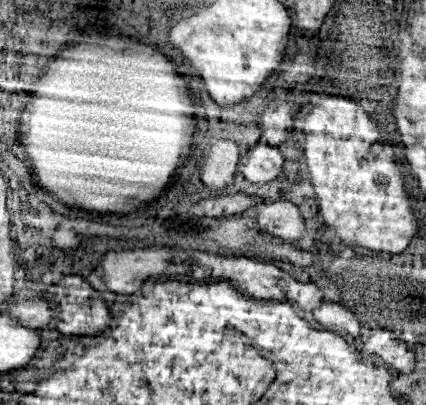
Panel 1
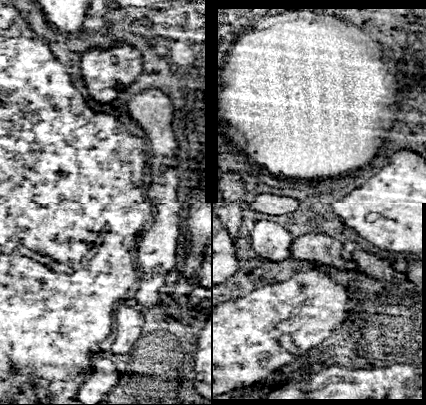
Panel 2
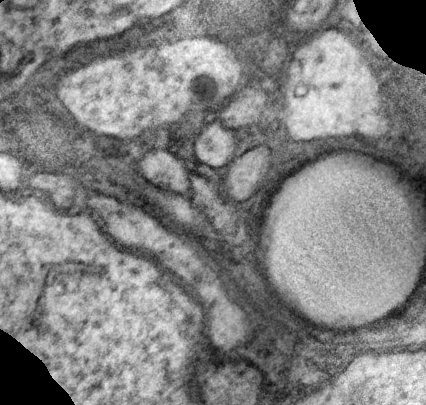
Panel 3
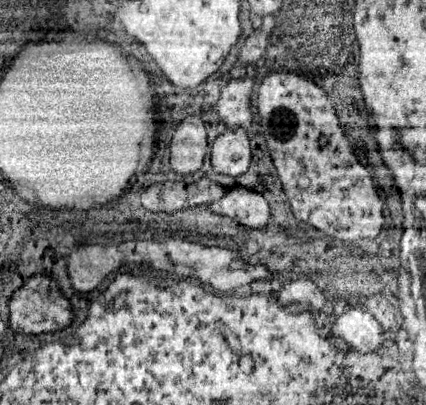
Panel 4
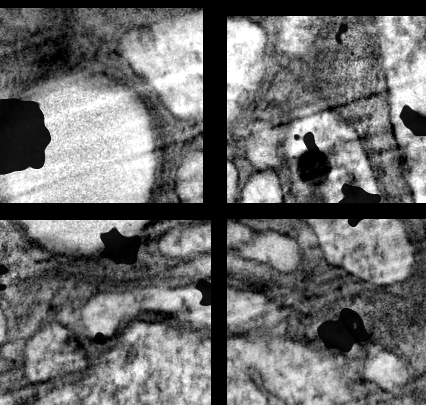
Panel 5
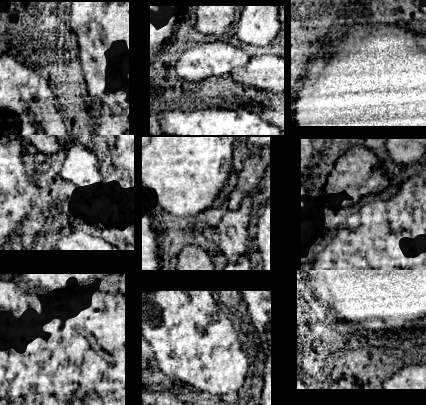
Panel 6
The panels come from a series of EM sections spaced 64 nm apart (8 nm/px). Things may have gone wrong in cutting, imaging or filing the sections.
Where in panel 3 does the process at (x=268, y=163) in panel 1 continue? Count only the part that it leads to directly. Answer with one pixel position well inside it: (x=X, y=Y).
(x=214, y=145)

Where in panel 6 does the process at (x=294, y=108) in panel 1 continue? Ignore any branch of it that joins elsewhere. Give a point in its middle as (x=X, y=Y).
(x=233, y=232)

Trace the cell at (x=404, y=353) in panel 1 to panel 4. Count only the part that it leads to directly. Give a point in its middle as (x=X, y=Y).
(x=364, y=333)

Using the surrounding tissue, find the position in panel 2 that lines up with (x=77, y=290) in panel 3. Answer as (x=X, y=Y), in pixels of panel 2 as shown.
(x=76, y=234)

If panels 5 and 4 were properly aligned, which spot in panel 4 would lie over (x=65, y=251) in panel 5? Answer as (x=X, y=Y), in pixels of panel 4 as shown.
(x=47, y=202)

